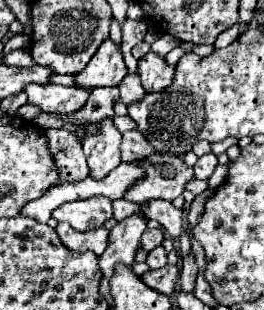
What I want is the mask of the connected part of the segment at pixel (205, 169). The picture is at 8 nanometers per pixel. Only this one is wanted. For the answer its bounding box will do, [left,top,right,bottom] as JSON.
[194,153,218,179]

